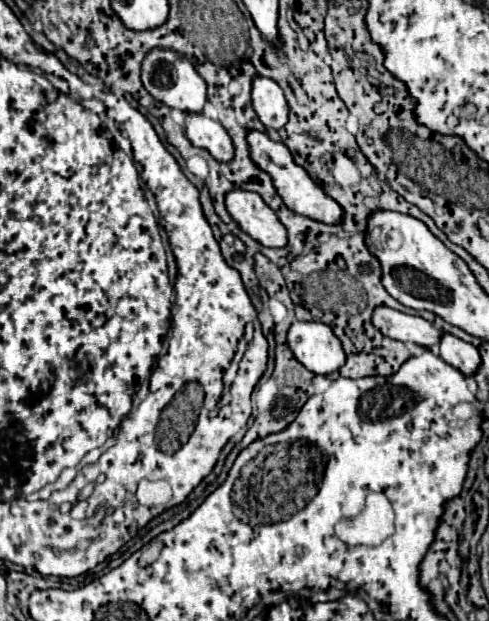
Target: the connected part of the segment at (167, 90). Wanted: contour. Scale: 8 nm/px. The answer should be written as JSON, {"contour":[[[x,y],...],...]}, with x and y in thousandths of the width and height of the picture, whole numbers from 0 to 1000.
{"contour":[[[344,79],[307,82],[290,101],[290,134],[319,163],[372,182],[413,182],[421,169],[421,130],[401,118],[397,105],[360,82]]]}

